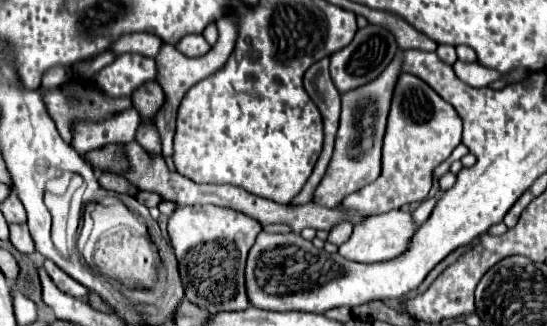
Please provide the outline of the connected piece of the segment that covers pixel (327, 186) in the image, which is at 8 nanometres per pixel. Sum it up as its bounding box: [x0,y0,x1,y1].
[313,56,403,208]

